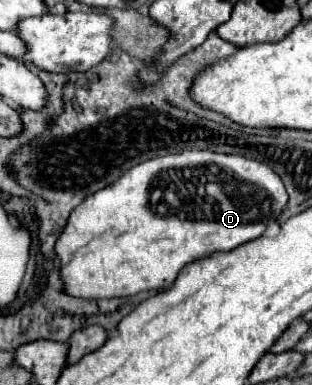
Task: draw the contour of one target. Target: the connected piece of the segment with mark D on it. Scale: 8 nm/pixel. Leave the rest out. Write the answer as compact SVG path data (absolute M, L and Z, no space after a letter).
M181 151L181 153L169 153L163 157L155 157L145 163L139 163L137 167L131 167L127 173L123 173L121 179L117 179L117 183L111 183L105 189L93 193L91 197L85 199L85 203L79 203L73 209L55 245L55 251L61 257L61 275L65 281L65 291L69 291L69 295L73 297L83 297L83 299L109 299L109 297L127 297L127 295L135 295L135 293L149 291L149 289L167 289L177 279L177 273L181 271L181 267L191 263L193 259L205 257L213 251L229 251L251 239L261 237L267 225L271 221L277 221L283 207L287 205L287 199L289 197L287 197L281 177L265 163L255 161L255 159L245 159L243 155L225 155L225 153L213 153L213 151Z

